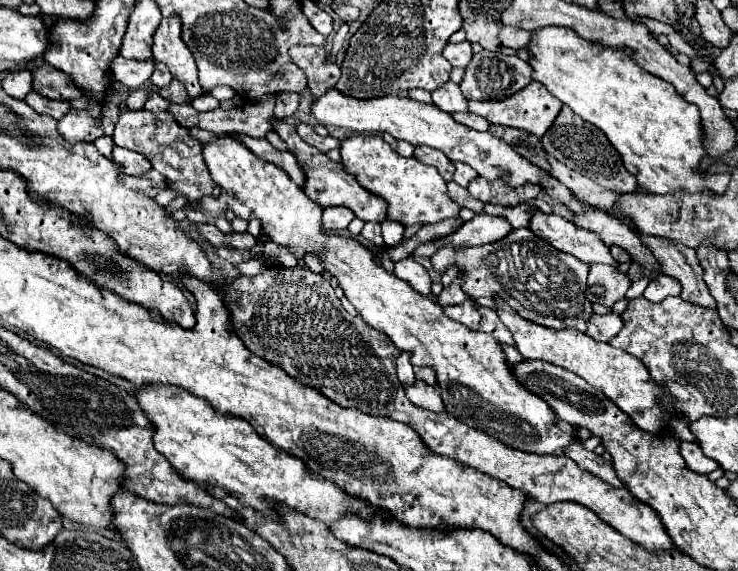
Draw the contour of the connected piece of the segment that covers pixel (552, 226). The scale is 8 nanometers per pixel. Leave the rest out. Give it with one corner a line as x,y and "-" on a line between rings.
537,212
531,220
531,230
557,250
567,252
585,264
609,264
613,268
619,266
595,232
577,228
573,222
567,222
561,216

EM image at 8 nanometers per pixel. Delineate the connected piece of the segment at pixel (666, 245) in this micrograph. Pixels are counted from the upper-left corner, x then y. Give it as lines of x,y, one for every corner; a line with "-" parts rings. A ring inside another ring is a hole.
639,236
651,252
657,256
663,272
667,276
673,276
681,284
681,298
685,302
703,306
703,308
715,308
715,300
709,294
707,284
703,282
703,268
697,260
697,254
693,248
687,248
677,242
669,242
657,236

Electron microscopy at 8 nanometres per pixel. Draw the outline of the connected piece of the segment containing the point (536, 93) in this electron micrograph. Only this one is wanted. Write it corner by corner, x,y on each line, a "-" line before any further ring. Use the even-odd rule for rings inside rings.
531,82
529,86
525,86
521,92
517,92
515,96
509,96
505,100
499,102
477,102
477,100
467,100
467,108
469,112
483,116
485,120
489,120
491,124
501,124
501,126
511,126
511,128
521,128
525,132
531,132
535,136
543,136
549,126
553,124
553,120
557,118
559,110
561,110
561,100
557,100
555,96
551,96
547,92
547,88
541,82

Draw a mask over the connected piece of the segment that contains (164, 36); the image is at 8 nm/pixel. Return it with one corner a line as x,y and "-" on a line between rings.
179,16
161,20
153,36
153,58
167,64
171,74
187,86
187,92
191,94
191,98
201,96
203,88
199,86
199,80
197,80
197,64
187,44
181,38

